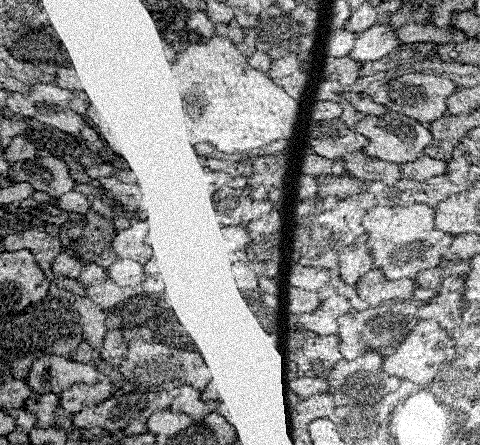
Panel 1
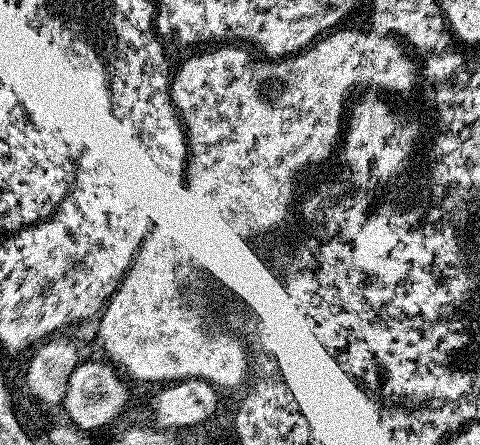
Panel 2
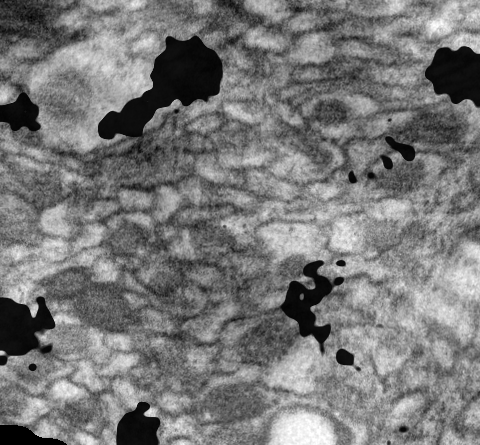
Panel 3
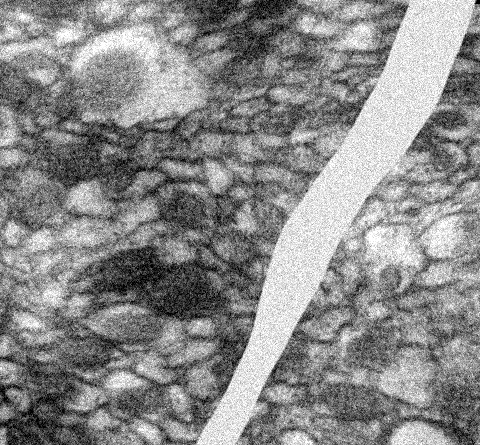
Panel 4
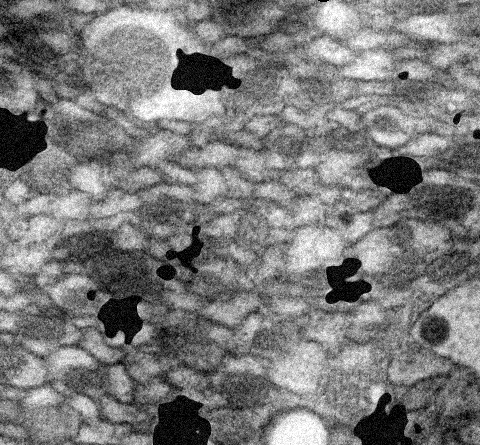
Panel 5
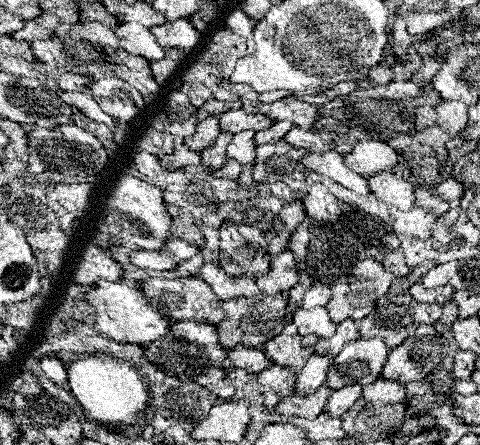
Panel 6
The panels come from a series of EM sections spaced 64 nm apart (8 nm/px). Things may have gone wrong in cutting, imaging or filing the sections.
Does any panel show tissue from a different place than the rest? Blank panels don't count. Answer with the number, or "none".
2

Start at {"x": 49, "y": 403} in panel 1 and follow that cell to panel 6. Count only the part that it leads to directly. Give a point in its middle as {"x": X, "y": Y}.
{"x": 467, "y": 303}

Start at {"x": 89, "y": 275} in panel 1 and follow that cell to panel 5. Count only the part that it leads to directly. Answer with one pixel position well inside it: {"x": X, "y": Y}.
{"x": 41, "y": 203}

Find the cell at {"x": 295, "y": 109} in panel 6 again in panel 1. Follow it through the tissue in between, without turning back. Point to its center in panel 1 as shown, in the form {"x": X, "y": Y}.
{"x": 271, "y": 170}

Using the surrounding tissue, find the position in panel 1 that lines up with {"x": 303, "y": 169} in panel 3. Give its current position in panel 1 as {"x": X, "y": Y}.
{"x": 392, "y": 149}

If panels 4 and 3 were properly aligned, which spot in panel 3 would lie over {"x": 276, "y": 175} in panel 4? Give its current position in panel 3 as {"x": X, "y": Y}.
{"x": 226, "y": 197}

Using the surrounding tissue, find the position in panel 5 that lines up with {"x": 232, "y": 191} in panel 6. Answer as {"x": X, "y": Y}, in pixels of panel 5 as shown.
{"x": 216, "y": 226}

